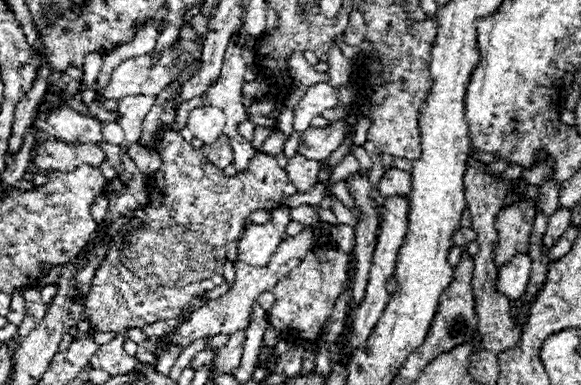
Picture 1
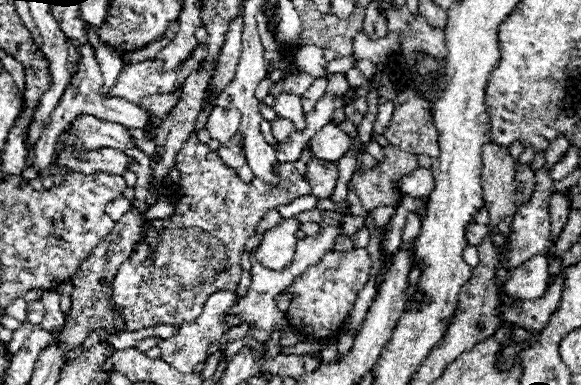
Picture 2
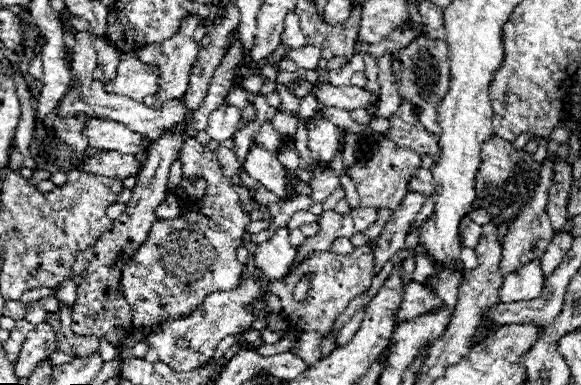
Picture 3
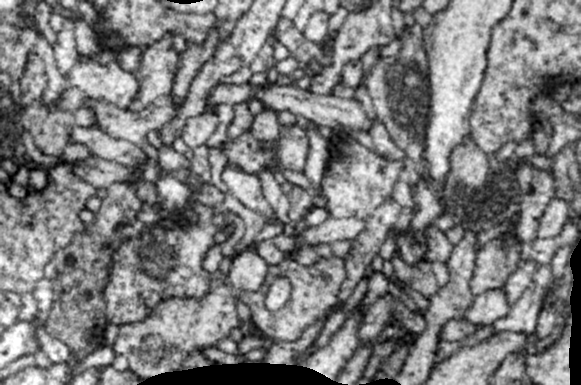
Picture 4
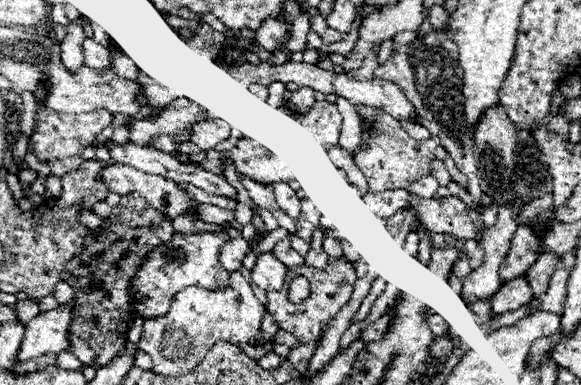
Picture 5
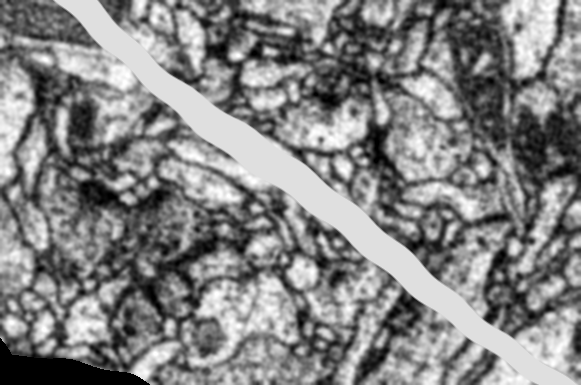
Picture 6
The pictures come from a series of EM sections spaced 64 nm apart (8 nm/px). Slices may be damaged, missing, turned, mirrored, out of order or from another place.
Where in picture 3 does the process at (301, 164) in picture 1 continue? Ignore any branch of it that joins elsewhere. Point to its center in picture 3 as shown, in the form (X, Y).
(325, 181)

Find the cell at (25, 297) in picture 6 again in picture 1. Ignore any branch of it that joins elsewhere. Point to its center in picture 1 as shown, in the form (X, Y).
(2, 303)

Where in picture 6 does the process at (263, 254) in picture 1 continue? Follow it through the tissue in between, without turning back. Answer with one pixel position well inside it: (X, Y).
(304, 273)

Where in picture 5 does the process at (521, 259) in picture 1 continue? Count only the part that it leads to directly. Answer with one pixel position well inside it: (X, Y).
(516, 293)

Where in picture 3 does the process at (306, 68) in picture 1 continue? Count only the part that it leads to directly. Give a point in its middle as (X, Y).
(308, 57)

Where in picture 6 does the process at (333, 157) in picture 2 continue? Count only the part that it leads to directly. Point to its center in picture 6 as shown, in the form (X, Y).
(317, 126)

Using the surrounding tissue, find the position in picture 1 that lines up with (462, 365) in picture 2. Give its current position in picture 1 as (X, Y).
(441, 367)

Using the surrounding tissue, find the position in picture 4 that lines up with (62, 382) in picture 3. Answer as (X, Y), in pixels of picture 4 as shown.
(31, 384)

